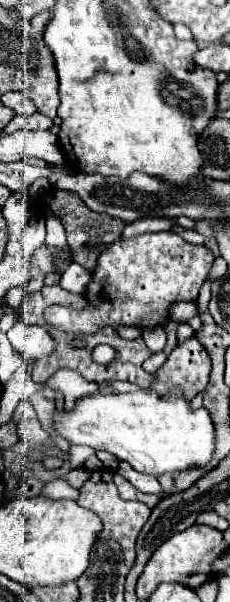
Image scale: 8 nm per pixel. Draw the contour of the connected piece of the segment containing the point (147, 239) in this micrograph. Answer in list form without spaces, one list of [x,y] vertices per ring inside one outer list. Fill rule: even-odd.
[[[172,231],[138,235],[126,241],[118,239],[98,257],[98,267],[86,291],[90,307],[84,311],[46,311],[46,319],[58,329],[74,333],[94,333],[102,325],[116,327],[118,323],[144,329],[162,325],[168,319],[168,307],[172,303],[198,299],[212,261],[212,251],[204,245],[192,245]]]

